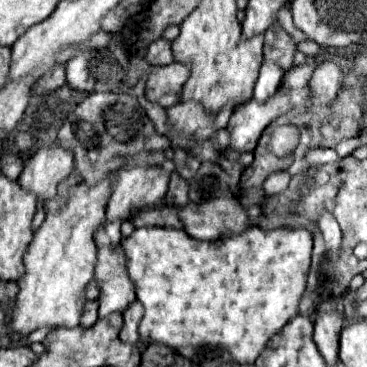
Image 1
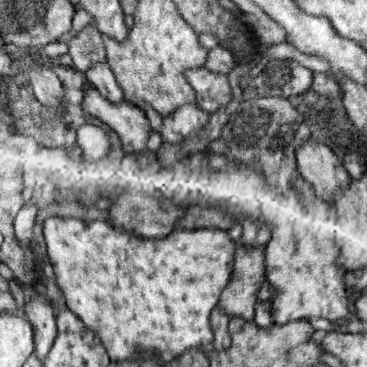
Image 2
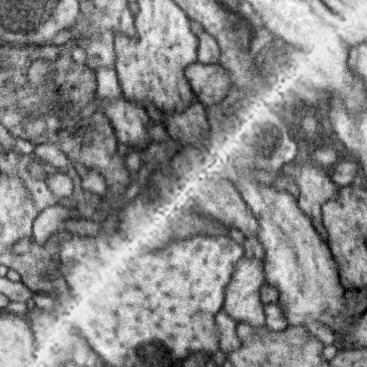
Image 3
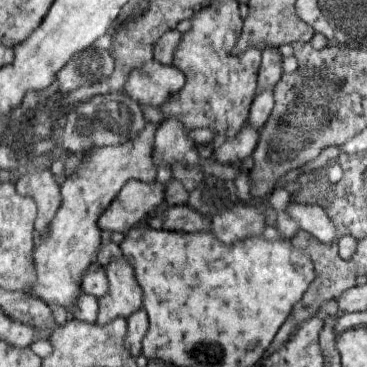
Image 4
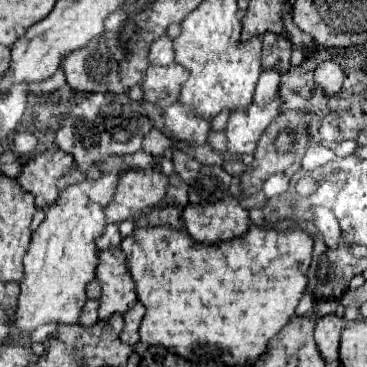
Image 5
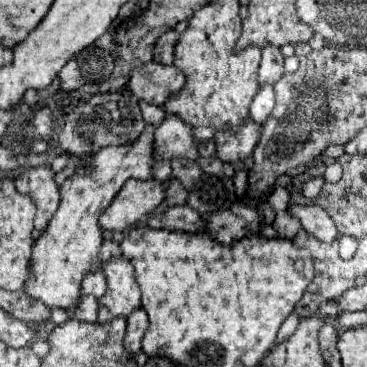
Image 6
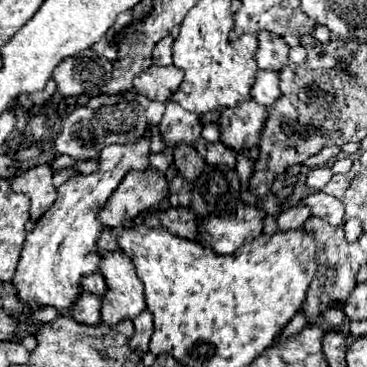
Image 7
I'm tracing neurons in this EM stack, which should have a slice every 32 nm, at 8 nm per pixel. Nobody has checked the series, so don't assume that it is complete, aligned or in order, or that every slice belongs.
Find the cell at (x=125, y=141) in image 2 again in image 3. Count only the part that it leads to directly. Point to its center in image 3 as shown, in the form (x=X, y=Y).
(x=131, y=123)

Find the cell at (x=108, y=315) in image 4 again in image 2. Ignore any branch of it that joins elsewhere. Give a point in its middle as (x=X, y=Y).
(x=239, y=296)

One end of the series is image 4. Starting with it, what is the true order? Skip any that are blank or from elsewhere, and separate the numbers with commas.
4, 6, 7, 3, 5, 1, 2

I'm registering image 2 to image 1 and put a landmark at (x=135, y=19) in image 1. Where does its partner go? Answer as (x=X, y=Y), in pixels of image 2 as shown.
(x=247, y=29)

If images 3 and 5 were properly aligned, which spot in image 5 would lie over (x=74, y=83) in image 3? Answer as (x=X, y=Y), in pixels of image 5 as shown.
(x=296, y=89)

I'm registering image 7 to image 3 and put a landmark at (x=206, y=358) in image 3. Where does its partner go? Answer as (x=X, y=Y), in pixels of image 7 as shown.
(x=159, y=357)

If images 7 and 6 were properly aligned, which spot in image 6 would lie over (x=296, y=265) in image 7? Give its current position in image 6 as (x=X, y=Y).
(x=293, y=269)

